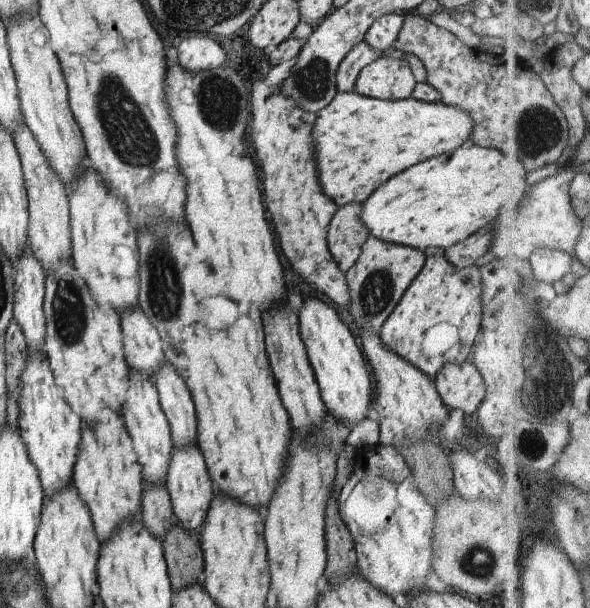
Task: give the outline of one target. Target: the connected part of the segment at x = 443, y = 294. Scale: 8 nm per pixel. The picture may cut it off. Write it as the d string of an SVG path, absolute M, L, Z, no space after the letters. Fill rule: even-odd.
M439 247L425 249L425 262L422 271L409 283L400 301L382 324L378 333L381 340L414 367L421 369L428 377L435 380L435 375L449 363L462 363L476 345L482 331L485 315L482 308L483 292L481 273L477 265L459 268L452 265L445 256L445 250Z

